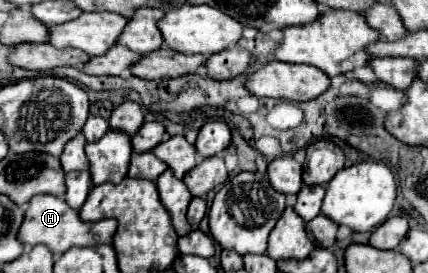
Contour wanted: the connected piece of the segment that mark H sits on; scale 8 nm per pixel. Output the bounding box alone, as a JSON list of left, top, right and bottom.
[18,194,116,254]

